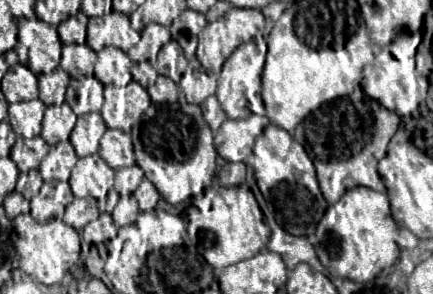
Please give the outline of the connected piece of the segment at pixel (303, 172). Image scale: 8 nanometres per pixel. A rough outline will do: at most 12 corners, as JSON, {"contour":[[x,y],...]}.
{"contour":[[284,128],[256,138],[254,176],[276,222],[312,236],[328,208]]}

